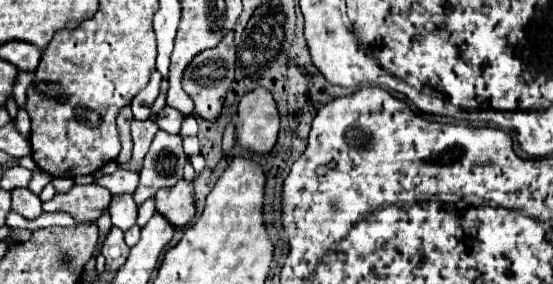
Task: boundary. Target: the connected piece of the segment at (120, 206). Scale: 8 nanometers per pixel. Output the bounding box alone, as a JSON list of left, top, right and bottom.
[109,194,137,232]

